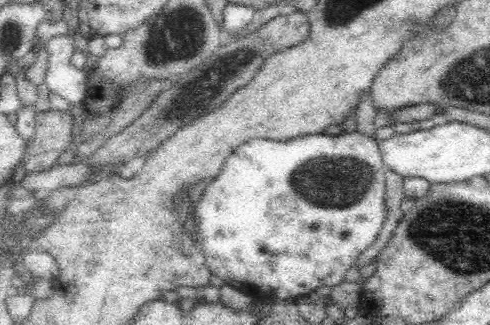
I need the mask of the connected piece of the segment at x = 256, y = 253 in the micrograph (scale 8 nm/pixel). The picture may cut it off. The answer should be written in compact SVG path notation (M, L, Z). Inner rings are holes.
M343 132L340 135L324 135L317 133L288 141L275 141L265 137L254 137L242 144L227 165L223 167L221 175L217 175L199 195L195 209L193 209L193 225L197 233L196 244L200 247L211 273L223 279L226 284L246 290L251 297L266 297L275 299L295 298L298 295L313 290L329 290L342 282L341 276L357 261L358 256L377 237L383 223L382 207L386 193L386 165L383 163L380 145L375 141L356 133Z

